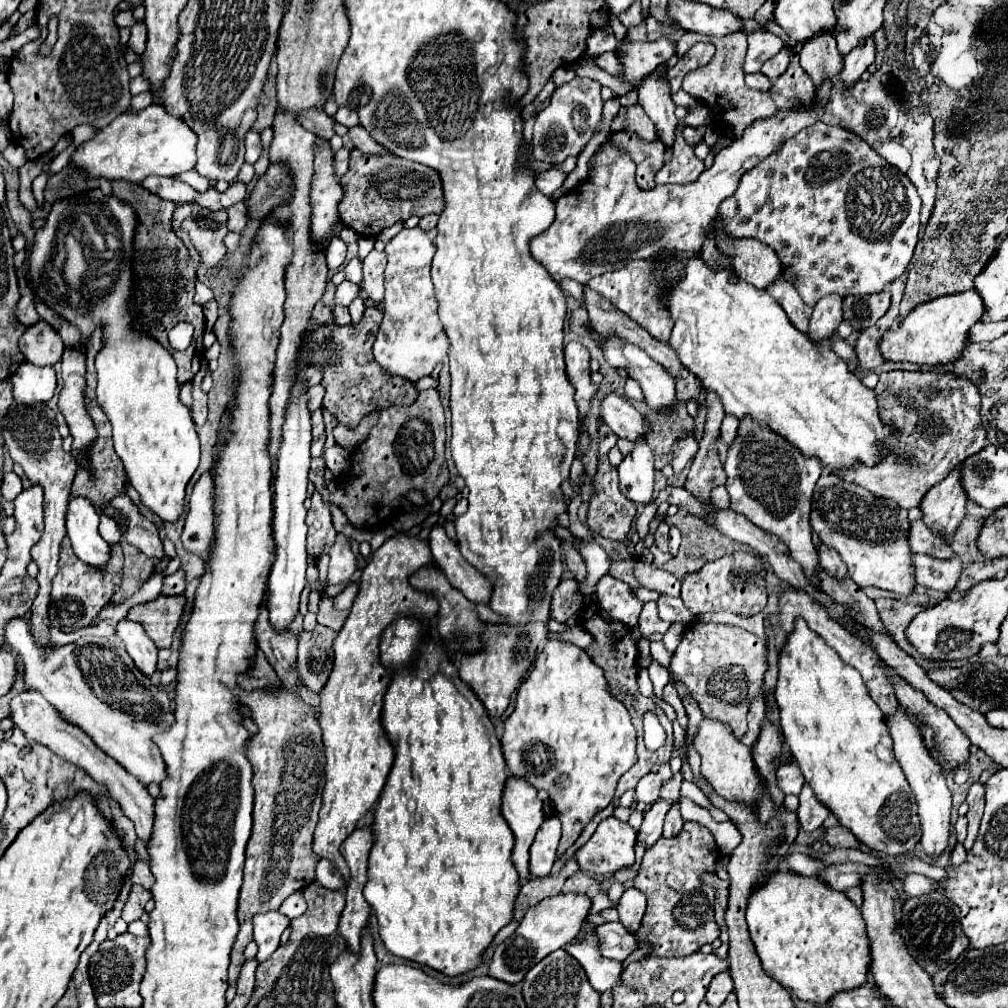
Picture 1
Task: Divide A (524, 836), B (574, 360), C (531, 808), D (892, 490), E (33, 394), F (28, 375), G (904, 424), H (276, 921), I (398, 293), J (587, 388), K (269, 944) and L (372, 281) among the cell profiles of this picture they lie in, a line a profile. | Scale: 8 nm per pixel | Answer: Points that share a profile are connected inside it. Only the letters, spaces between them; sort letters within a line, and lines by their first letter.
A C
B J
D G
E F
H K
I
L

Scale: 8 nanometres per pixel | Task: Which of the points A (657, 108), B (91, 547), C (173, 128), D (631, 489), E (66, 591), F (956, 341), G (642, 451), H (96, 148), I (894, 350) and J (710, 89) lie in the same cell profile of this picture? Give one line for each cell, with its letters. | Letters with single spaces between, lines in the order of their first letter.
A
B
C H
D G
E
F I
J

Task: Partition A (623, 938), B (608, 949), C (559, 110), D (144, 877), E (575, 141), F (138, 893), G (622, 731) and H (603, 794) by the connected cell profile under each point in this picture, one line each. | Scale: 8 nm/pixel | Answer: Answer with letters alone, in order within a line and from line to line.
A B
C E
D
F
G H

